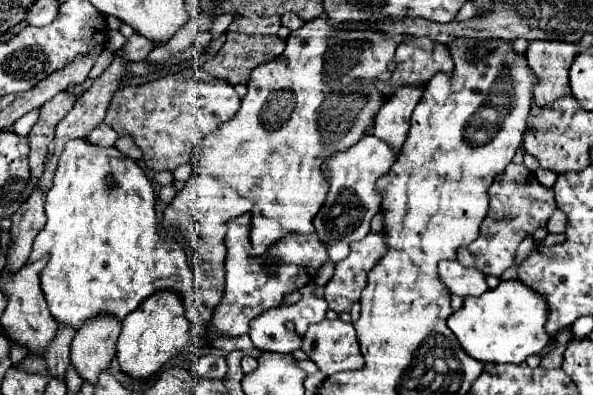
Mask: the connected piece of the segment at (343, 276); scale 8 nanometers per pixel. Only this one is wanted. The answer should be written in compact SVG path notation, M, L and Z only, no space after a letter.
M385 230L369 232L363 240L351 244L351 254L335 264L335 274L325 286L325 300L335 312L349 312L359 302L361 290L367 284L367 272L387 252Z

